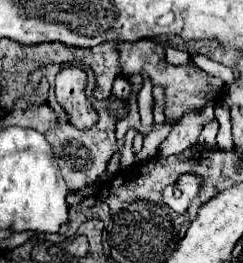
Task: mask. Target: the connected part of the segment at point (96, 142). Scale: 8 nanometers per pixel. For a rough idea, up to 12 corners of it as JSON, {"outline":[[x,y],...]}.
{"outline":[[93,100],[95,128],[65,118],[47,132],[55,160],[77,192],[117,152],[109,100]]}

